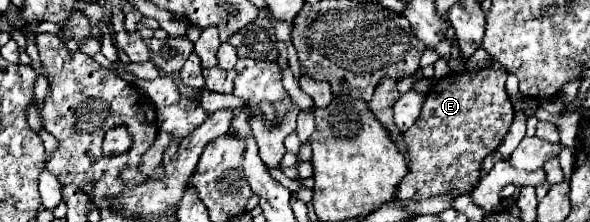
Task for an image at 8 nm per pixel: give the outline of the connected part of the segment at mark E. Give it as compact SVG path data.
M491 62L479 72L451 72L429 88L419 122L403 132L405 148L413 152L413 158L407 176L395 188L395 196L425 200L449 190L465 194L475 186L483 158L497 148L513 120L505 78L507 70L499 62Z

